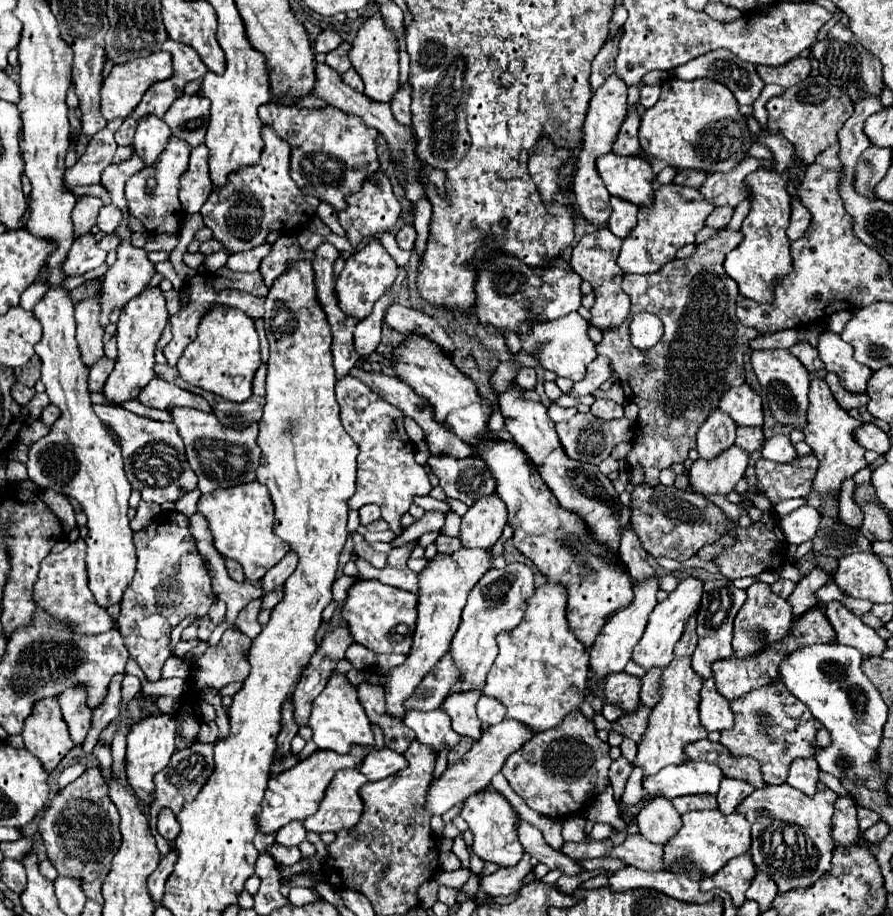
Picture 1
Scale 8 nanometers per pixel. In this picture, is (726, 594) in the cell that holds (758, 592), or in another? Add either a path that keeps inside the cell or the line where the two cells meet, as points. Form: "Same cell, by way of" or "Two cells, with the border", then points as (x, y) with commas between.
Two cells, with the border (734, 656), (732, 648), (734, 620), (739, 609), (741, 609), (746, 601), (746, 591)

